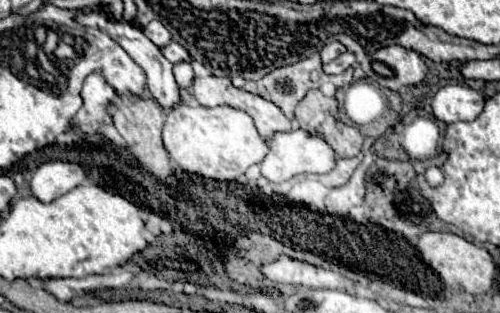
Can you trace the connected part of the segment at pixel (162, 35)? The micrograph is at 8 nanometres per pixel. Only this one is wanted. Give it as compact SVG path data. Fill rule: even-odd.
M150 21L148 27L144 29L144 35L146 35L152 43L156 43L156 45L166 45L166 43L172 39L170 33L166 31L166 27L164 27L160 21Z

